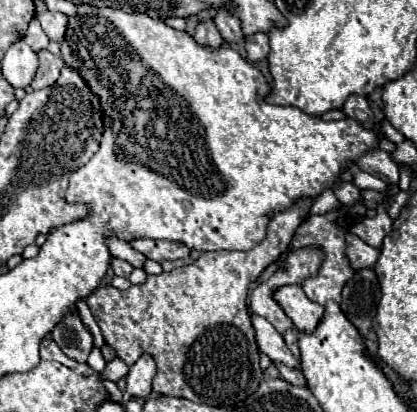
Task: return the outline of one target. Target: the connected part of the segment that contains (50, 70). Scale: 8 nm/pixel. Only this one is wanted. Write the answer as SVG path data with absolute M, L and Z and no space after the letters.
M47 49L39 51L39 69L37 69L37 75L31 83L33 89L43 89L43 87L49 87L57 81L59 77L59 71L65 67L65 61L55 57L53 53L49 53Z

